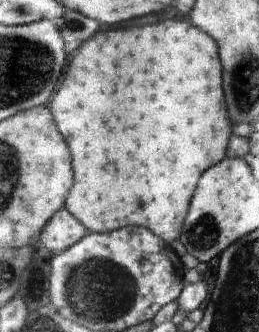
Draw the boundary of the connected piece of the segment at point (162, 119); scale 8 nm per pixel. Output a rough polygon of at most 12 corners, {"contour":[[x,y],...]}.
{"contour":[[98,31],[50,103],[68,211],[178,239],[237,134],[218,47]]}

